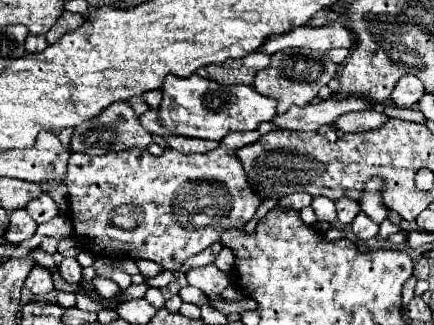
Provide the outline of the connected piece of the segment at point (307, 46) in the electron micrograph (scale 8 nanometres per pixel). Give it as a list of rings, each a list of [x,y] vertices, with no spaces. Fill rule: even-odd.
[[[332,22],[320,28],[294,28],[290,32],[284,32],[282,36],[268,36],[266,44],[262,44],[260,52],[266,52],[268,56],[286,50],[286,48],[304,48],[304,50],[330,50],[330,48],[350,48],[352,46],[352,34],[350,30],[340,24]]]

